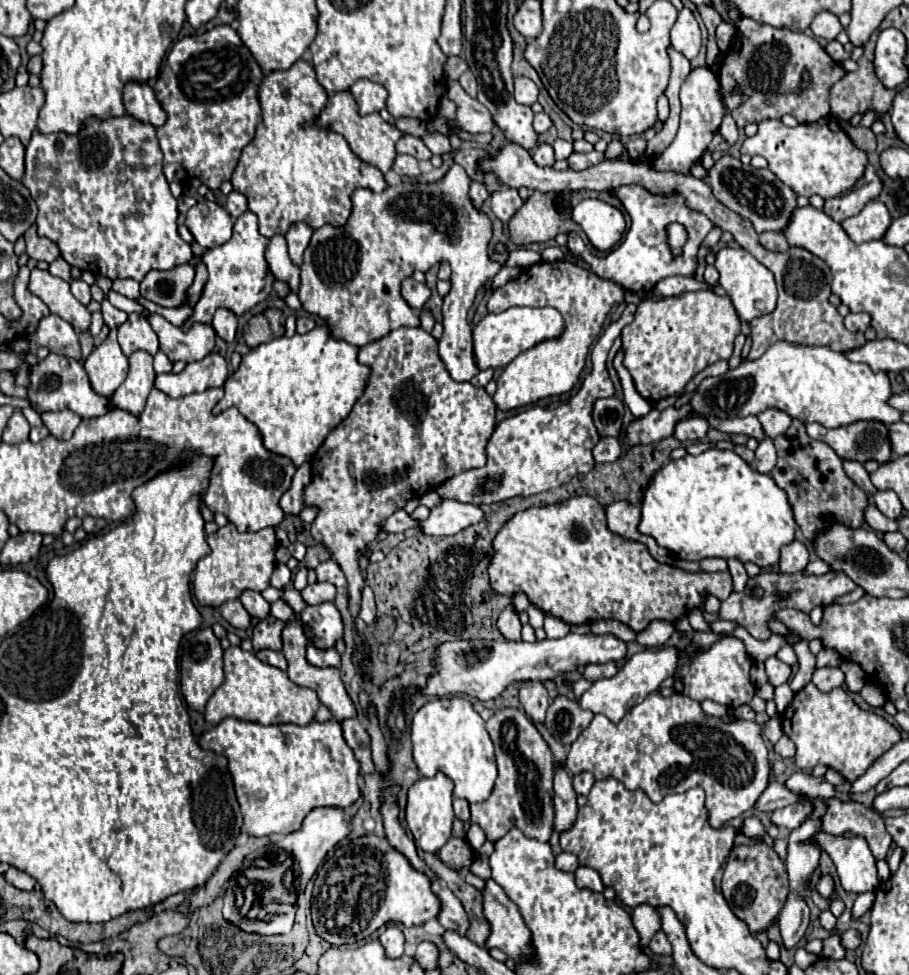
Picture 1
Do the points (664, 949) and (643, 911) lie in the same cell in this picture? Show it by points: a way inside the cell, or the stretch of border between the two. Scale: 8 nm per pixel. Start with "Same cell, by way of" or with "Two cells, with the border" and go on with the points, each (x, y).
Two cells, with the border (648, 952), (647, 947), (650, 943), (650, 940), (652, 939), (652, 936), (654, 936), (654, 934), (656, 934), (656, 932), (659, 932), (661, 929)

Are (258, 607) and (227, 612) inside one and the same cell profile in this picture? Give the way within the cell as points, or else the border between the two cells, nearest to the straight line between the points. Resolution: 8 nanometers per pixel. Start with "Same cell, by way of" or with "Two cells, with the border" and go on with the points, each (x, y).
Two cells, with the border (240, 599), (240, 602), (244, 605), (244, 608), (246, 608), (246, 610), (250, 613), (250, 616), (253, 619)

